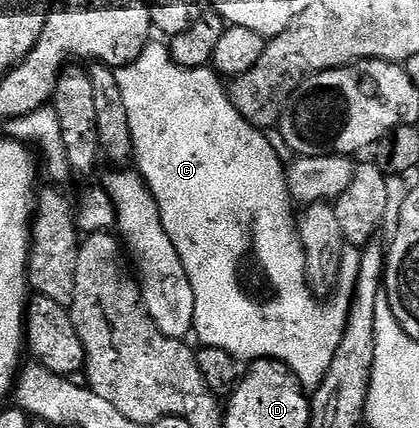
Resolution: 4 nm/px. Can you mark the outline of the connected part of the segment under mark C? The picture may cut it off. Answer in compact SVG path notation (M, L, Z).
M151 41L139 53L134 63L117 71L119 89L123 93L123 102L127 105L127 121L133 138L133 153L135 167L145 184L149 186L150 193L155 197L159 205L159 217L163 221L163 229L167 229L167 237L171 237L171 245L175 245L175 253L179 253L179 261L183 261L183 269L187 269L187 281L191 281L191 293L195 293L195 321L193 329L198 344L214 347L215 349L227 349L236 359L244 363L254 363L260 359L273 359L283 365L287 365L289 372L301 382L306 392L312 393L323 381L327 369L331 369L331 357L335 357L335 349L339 349L339 341L343 337L346 327L346 318L349 315L349 306L343 305L343 295L335 295L328 300L324 307L322 300L313 294L309 288L309 278L305 275L305 250L301 244L301 238L296 233L290 234L290 239L281 239L277 243L278 251L267 257L267 267L251 267L251 271L238 271L238 260L242 252L245 252L247 233L254 228L261 229L264 225L264 215L285 215L291 208L291 196L289 193L289 180L287 167L268 143L268 134L264 130L252 127L245 118L235 109L235 105L229 99L229 92L222 76L218 75L212 66L203 67L180 67L173 62L168 46L161 41Z

